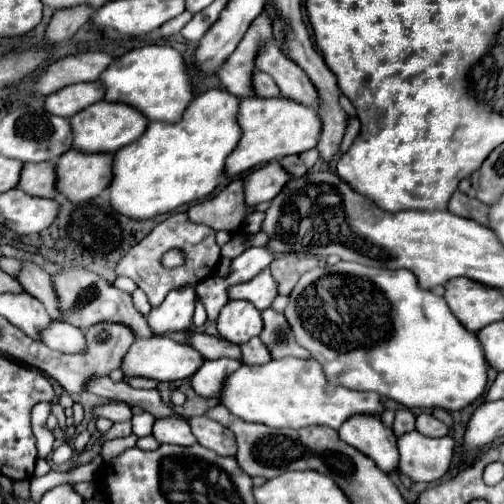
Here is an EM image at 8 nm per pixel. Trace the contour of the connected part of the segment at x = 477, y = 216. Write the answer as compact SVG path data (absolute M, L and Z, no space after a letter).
M454 192L448 210L450 210L452 214L456 214L456 216L466 216L466 218L472 218L472 220L476 220L476 222L480 222L480 224L488 224L488 218L486 218L488 206L482 204L482 202L476 200L476 198L470 198L468 194Z

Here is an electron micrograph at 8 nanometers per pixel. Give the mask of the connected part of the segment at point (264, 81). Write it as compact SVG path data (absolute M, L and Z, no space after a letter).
M254 69L252 76L252 92L254 96L262 96L262 98L272 98L279 96L280 91L272 76L260 70Z

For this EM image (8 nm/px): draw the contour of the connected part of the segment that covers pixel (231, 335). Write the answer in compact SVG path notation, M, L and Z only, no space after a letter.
M228 302L220 312L218 332L232 344L244 344L262 332L262 316L250 302Z

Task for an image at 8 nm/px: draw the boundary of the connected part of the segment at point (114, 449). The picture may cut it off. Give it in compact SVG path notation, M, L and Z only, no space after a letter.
M130 434L126 438L116 438L116 440L106 442L104 448L102 448L102 458L108 462L112 456L118 456L126 448L134 448L136 446L136 440L138 440L138 436L136 434Z

